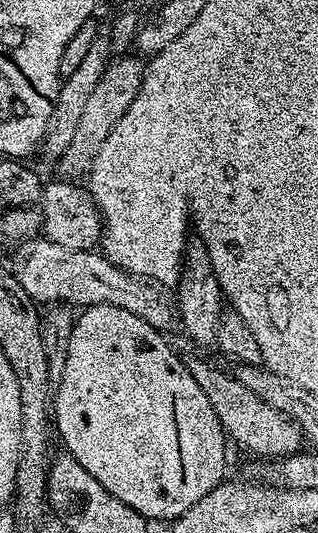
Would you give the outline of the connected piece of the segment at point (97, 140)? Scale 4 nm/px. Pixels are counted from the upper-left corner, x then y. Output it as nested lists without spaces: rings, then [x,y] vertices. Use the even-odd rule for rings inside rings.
[[[137,55],[134,56],[126,56],[123,60],[115,59],[107,64],[100,82],[96,82],[96,87],[92,90],[88,103],[84,105],[80,122],[76,126],[76,135],[72,137],[72,143],[69,144],[68,150],[64,150],[64,154],[60,158],[63,177],[85,177],[89,173],[100,146],[104,146],[104,138],[108,138],[108,134],[112,132],[112,126],[116,126],[116,122],[120,122],[120,118],[124,116],[136,98],[142,85],[144,64]]]

